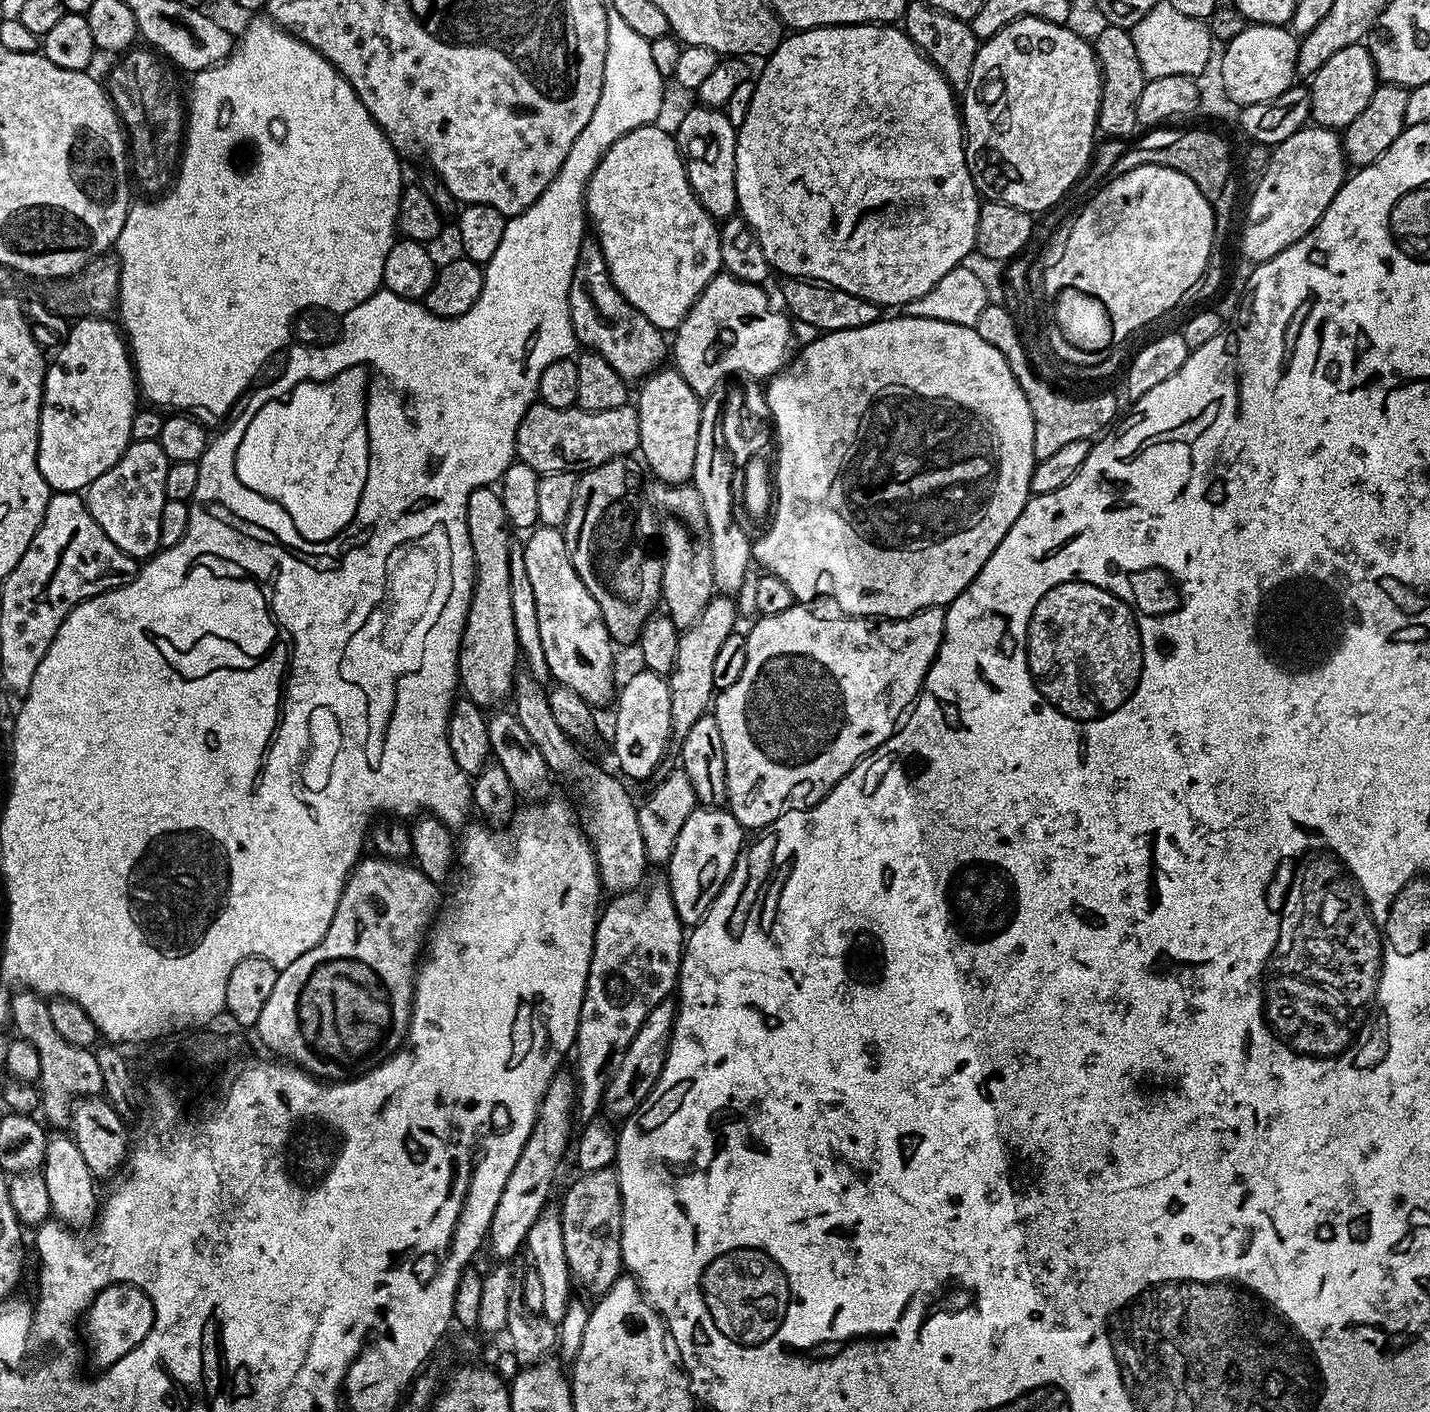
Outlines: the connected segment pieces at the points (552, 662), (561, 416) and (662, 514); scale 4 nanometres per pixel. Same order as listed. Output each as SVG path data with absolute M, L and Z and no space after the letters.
M537 526L523 541L526 574L534 586L534 606L538 610L538 634L542 634L542 650L546 650L549 677L564 684L590 706L613 699L612 648L614 641L606 630L598 602L586 590L582 578L568 557L564 533L560 528Z
M537 402L531 404L516 431L516 455L519 463L530 466L538 474L575 473L576 468L597 468L620 456L631 457L639 449L638 410L629 402L615 410L587 412L575 406L552 409Z
M653 479L651 481L652 485L647 485L646 488L646 499L648 502L648 507L652 509L657 521L658 521L658 536L662 541L662 555L664 558L664 573L660 579L660 595L662 597L663 607L668 607L666 609L666 614L674 622L674 626L678 630L683 630L694 626L694 622L698 622L698 618L702 614L702 610L705 606L711 602L714 595L714 566L710 562L710 528L706 522L706 514L702 510L702 498L698 498L698 490L692 487L691 483L686 484L666 484L662 480Z

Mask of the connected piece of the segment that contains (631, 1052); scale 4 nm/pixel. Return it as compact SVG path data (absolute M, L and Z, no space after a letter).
M666 999L658 1002L658 1006L654 1006L654 1010L646 1014L646 1022L638 1026L638 1034L634 1034L634 1042L630 1042L626 1054L622 1054L622 1062L608 1079L604 1091L602 1108L605 1113L609 1112L607 1113L609 1117L627 1118L646 1099L652 1087L658 1082L658 1074L668 1053L668 1037L672 1035L672 1021L675 1014L676 1004L671 999Z

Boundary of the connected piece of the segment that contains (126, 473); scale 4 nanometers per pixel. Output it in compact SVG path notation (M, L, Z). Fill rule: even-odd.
M133 440L106 474L94 478L86 490L88 513L102 526L106 538L114 542L127 556L144 562L156 555L160 548L158 521L162 519L162 506L166 500L166 470L170 461L159 440L138 442Z

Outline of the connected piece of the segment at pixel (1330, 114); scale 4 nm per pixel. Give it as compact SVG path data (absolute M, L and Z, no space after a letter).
M1367 43L1346 46L1346 50L1338 50L1327 62L1316 71L1310 80L1312 94L1311 119L1321 128L1343 130L1348 127L1366 106L1370 106L1370 98L1374 98L1374 90L1378 86L1378 77L1374 58L1370 54Z

